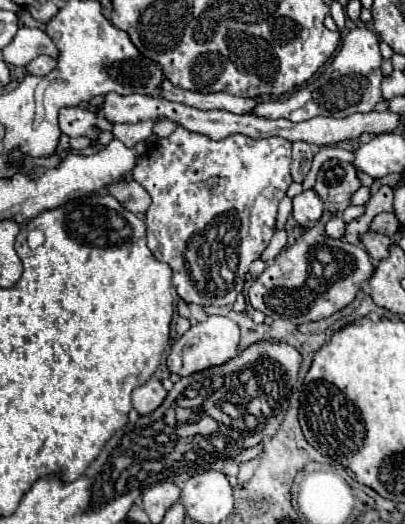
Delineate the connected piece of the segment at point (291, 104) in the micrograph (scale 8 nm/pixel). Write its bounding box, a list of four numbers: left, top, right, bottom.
[255,27,383,123]

